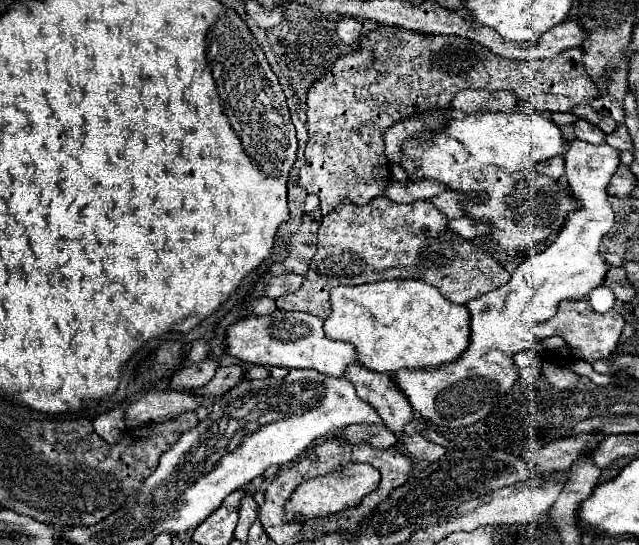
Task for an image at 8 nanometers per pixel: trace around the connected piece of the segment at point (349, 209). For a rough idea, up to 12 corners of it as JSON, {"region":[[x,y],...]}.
{"region":[[343,200],[277,308],[325,320],[341,284],[419,278],[457,304],[509,282],[429,200]]}

